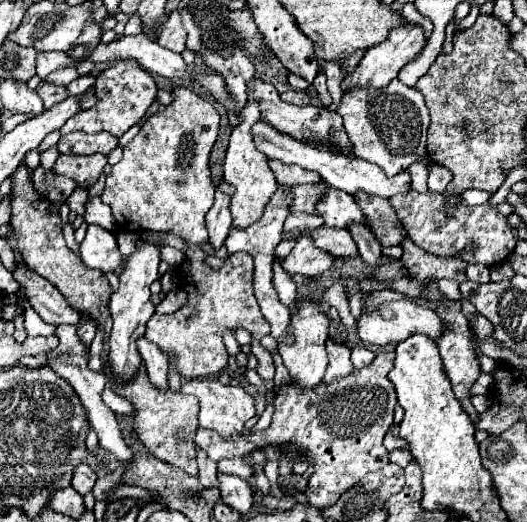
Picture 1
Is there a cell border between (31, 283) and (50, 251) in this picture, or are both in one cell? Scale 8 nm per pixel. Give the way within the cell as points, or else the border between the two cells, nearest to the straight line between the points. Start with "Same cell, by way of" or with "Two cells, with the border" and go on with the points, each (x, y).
Two cells, with the border (25, 265), (27, 268), (35, 271), (40, 277), (47, 279), (52, 285), (55, 285), (58, 291), (64, 295), (66, 301), (83, 316)

